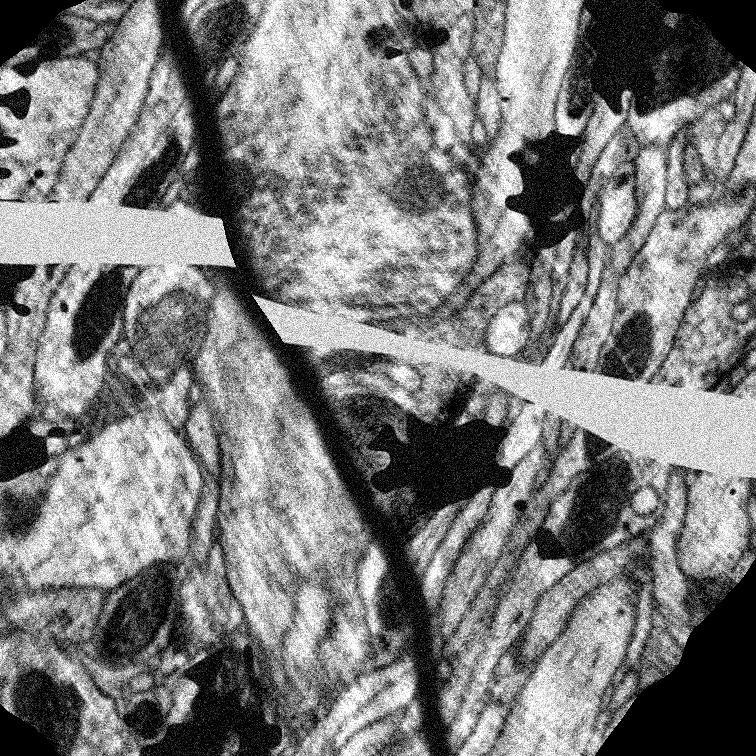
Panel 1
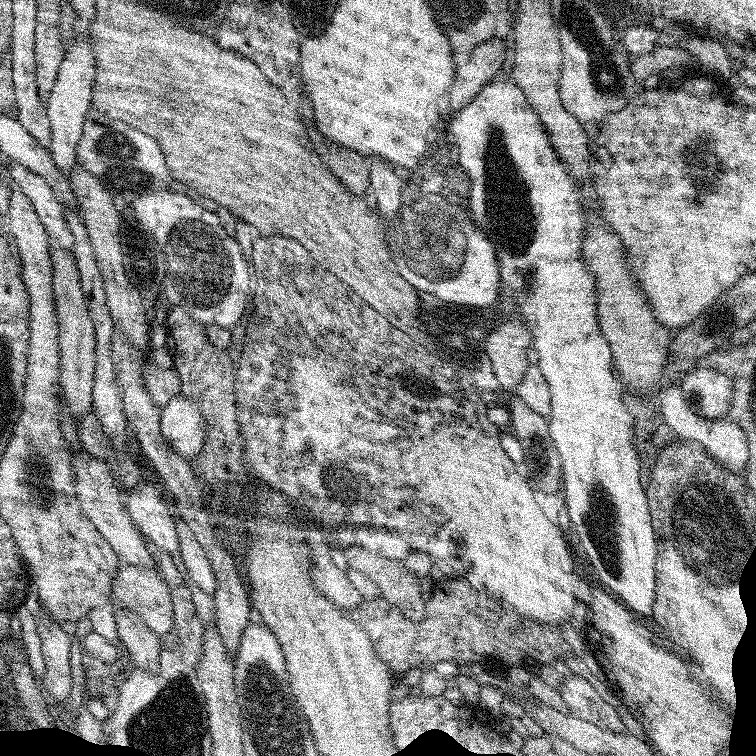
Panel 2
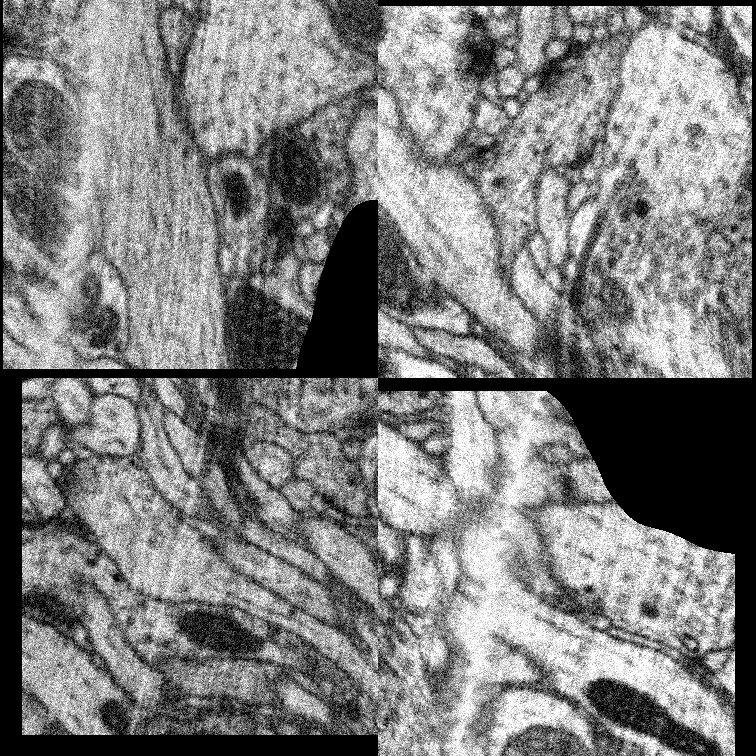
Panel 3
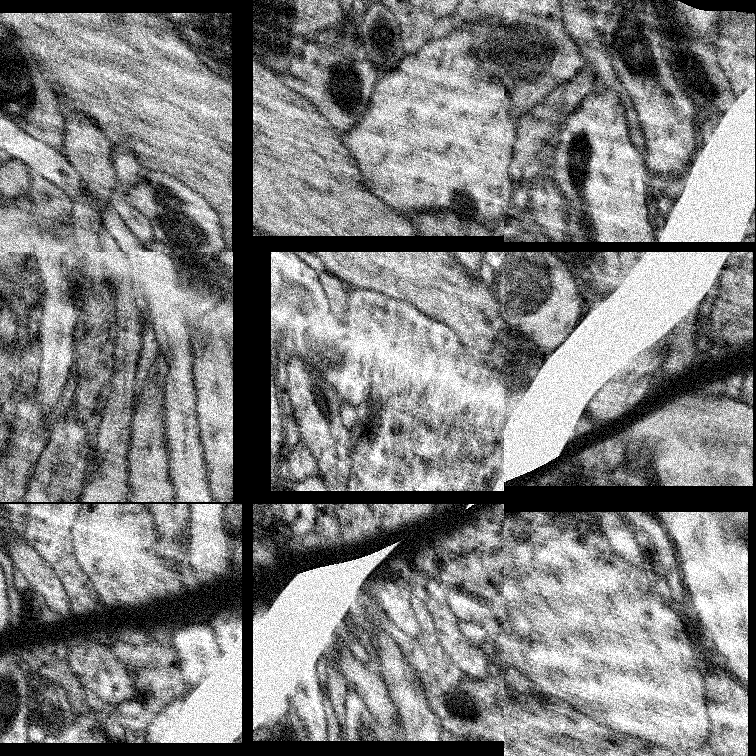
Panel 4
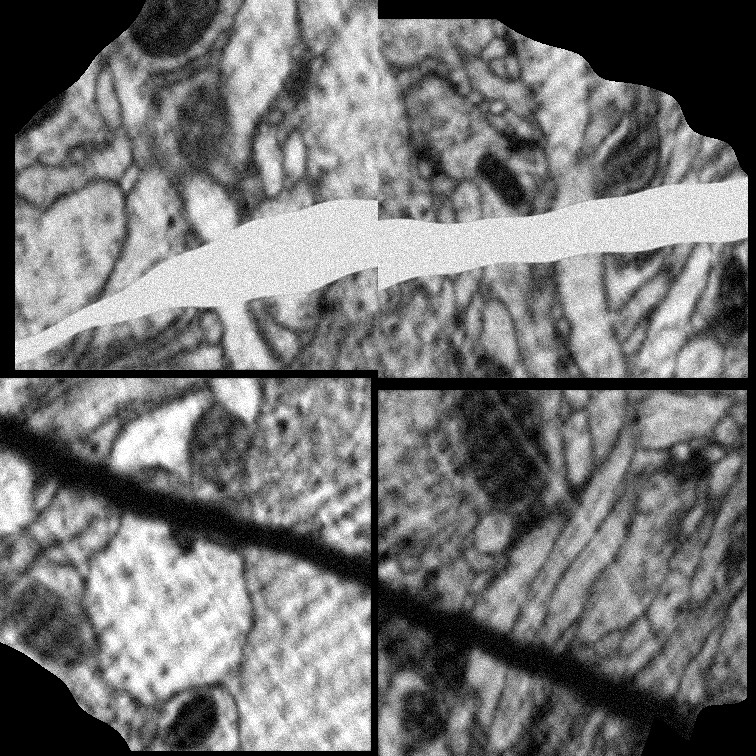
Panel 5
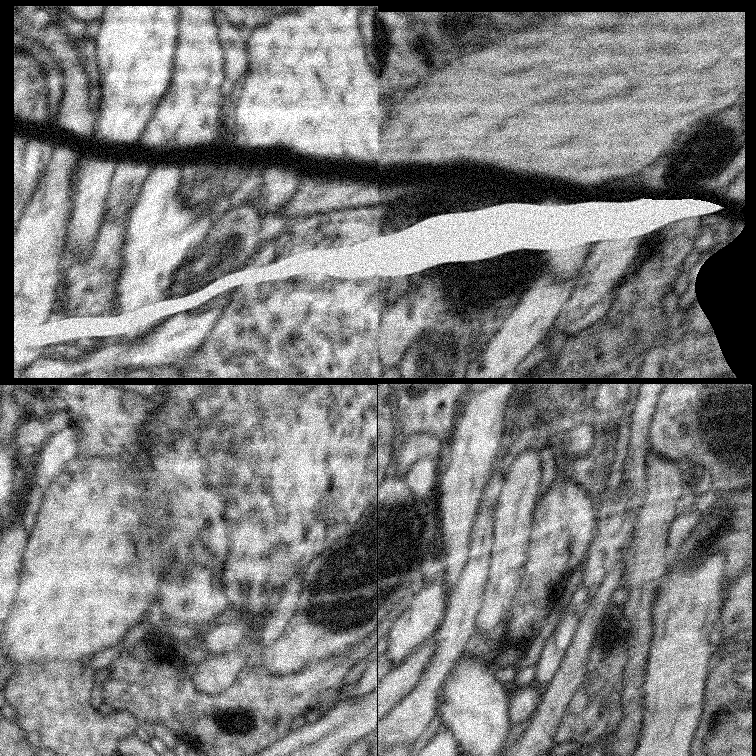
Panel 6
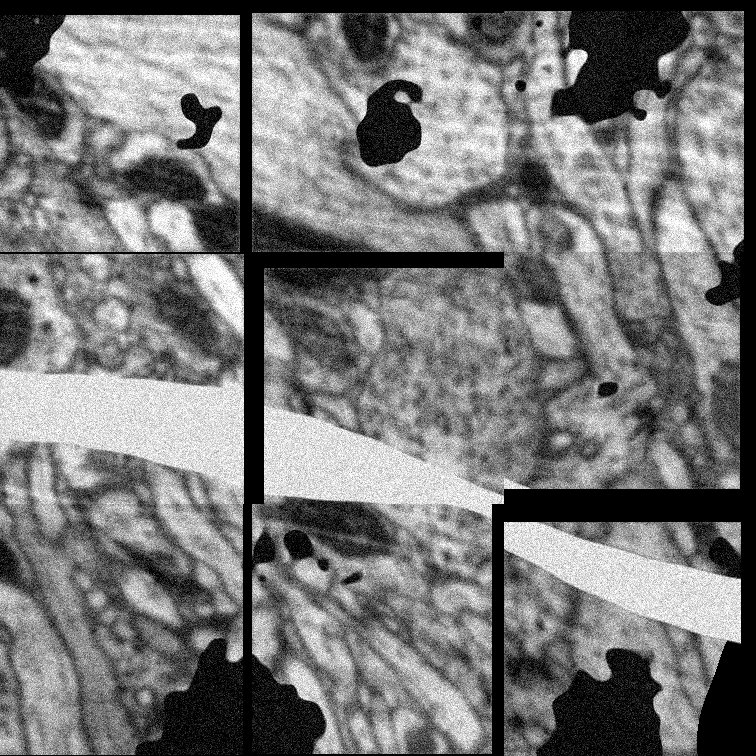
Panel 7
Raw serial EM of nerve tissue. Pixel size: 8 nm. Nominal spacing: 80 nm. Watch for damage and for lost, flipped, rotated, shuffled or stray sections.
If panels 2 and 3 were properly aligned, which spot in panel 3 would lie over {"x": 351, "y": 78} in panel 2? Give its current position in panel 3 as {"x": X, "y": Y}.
{"x": 244, "y": 74}

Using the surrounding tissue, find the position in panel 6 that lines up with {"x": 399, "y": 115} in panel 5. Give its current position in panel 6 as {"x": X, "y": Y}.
{"x": 113, "y": 635}

